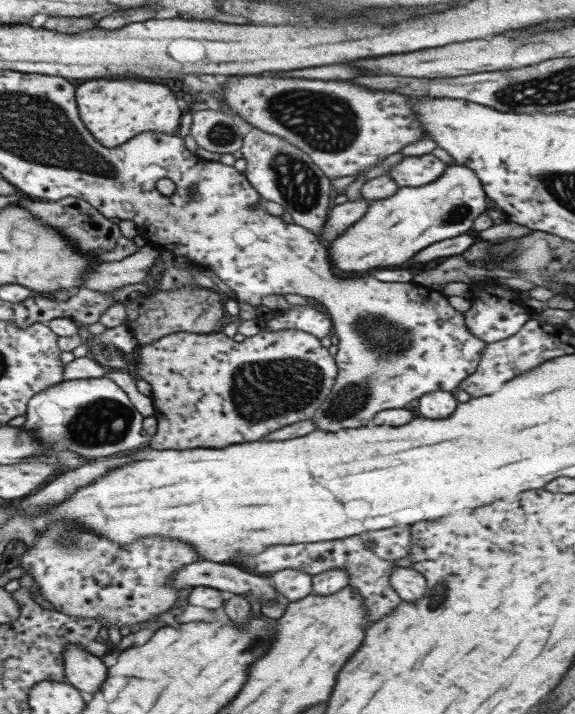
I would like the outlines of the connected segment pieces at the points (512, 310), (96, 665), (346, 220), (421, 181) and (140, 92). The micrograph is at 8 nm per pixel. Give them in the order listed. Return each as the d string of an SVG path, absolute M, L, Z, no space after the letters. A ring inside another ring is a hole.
M488 277L470 285L471 306L465 313L467 330L484 342L501 341L516 334L526 322L534 318L535 312L525 306L518 296L518 290L508 289L505 285L496 283L495 278Z
M70 644L64 648L64 668L66 682L79 691L94 694L108 678L108 668L102 658L90 654L82 646Z
M361 199L357 201L347 201L336 205L332 211L327 214L326 221L322 225L322 240L330 242L341 235L349 226L364 216L368 210L370 201Z
M431 153L422 156L404 156L386 172L386 175L390 175L390 179L394 179L399 188L420 187L438 180L444 174L446 166L446 163Z
M88 80L76 88L76 100L82 122L94 138L108 148L124 144L144 130L174 132L183 115L170 88L134 80Z

